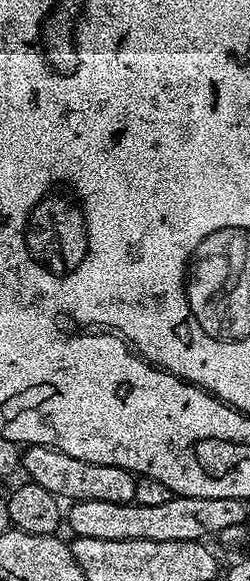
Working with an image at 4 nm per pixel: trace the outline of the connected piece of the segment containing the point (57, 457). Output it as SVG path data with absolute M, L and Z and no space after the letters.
M49 446L27 447L21 453L20 464L23 477L27 481L46 488L46 492L56 495L61 500L71 500L72 502L106 500L106 504L126 504L136 501L134 488L137 475L126 468L118 468L110 464L90 464L86 460L66 456L66 452L55 450Z

